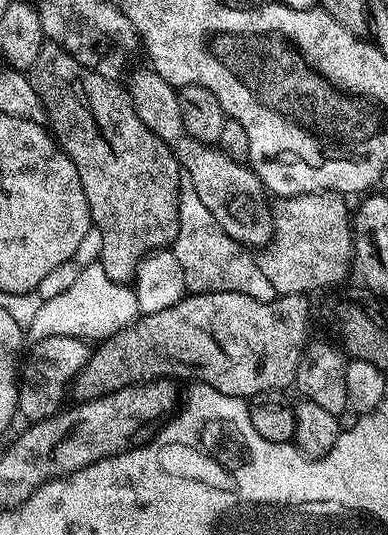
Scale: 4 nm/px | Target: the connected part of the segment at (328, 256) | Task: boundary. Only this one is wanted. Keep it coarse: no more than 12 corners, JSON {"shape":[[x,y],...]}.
{"shape":[[334,191],[273,204],[257,256],[275,296],[352,275],[347,200]]}

